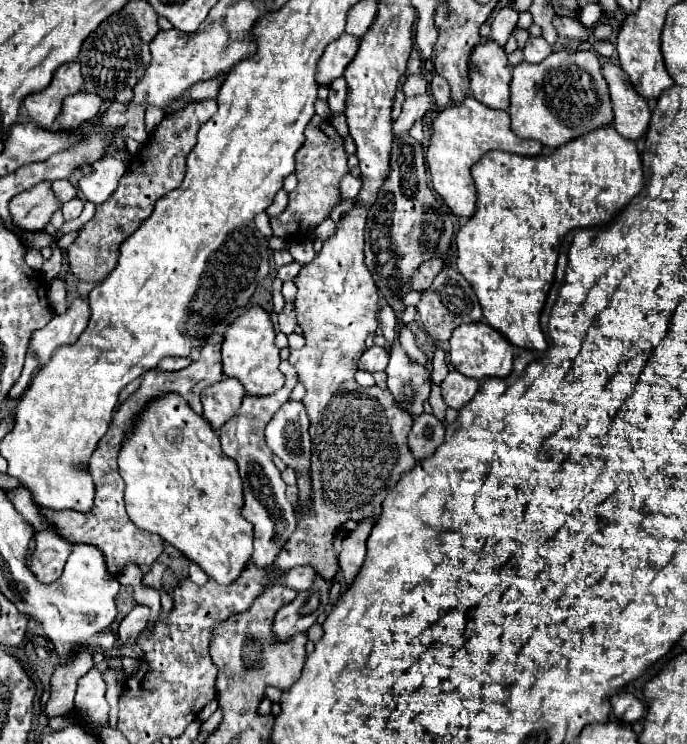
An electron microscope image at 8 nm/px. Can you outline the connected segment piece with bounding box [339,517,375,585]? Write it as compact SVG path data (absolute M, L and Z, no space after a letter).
M373 517L369 519L363 519L359 523L359 527L355 531L351 531L347 535L347 539L343 541L343 551L339 555L339 565L341 565L341 571L343 571L343 577L345 577L345 583L351 585L355 575L359 573L363 561L365 561L365 541L371 533L371 527L373 527Z

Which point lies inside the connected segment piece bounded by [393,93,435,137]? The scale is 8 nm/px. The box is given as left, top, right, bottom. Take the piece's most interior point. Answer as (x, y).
(414, 108)

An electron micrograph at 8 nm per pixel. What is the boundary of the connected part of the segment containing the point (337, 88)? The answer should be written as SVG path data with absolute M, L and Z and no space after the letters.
M339 77L331 83L329 87L329 107L333 113L341 113L347 107L347 95L349 95L349 85L345 81L345 77Z

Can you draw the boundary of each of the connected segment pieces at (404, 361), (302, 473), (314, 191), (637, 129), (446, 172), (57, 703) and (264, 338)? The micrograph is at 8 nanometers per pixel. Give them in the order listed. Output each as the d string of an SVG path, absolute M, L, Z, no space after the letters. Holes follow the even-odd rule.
M399 325L395 326L396 336L391 351L391 361L385 369L387 373L387 387L399 401L399 405L411 415L423 413L423 403L429 399L429 371L413 363L405 351L399 347Z
M301 401L285 403L275 417L269 421L265 429L265 439L269 448L287 467L297 473L297 487L299 487L299 501L297 501L297 517L303 517L305 509L313 509L313 487L311 487L311 439L309 439L309 419L303 411ZM287 439L287 441L285 441Z
M313 115L305 131L305 145L297 151L295 161L297 161L295 173L299 185L295 187L295 191L289 193L287 209L271 219L271 227L273 227L273 235L277 237L287 237L289 241L305 241L309 237L307 233L311 233L319 223L329 219L331 211L343 203L341 179L349 175L345 141L329 123L329 119Z
M603 59L601 73L609 85L615 129L623 137L637 141L645 133L651 117L647 101L635 91L635 87L631 87L627 73L611 59Z
M471 95L461 105L449 105L443 111L431 113L431 143L427 147L427 165L435 191L443 197L453 215L469 217L475 213L475 185L469 169L491 149L531 157L539 155L543 145L537 141L525 141L521 137L515 137L509 129L507 111L491 109Z
M83 647L71 663L63 663L55 669L51 677L51 697L45 707L47 717L59 717L61 713L67 713L73 709L73 697L75 697L75 683L79 675L85 675L91 669L91 651Z
M261 305L249 307L241 317L237 317L231 325L225 327L223 333L223 373L227 377L239 379L249 395L271 395L283 387L285 377L279 371L279 349L275 347L275 331L269 319L269 313Z

